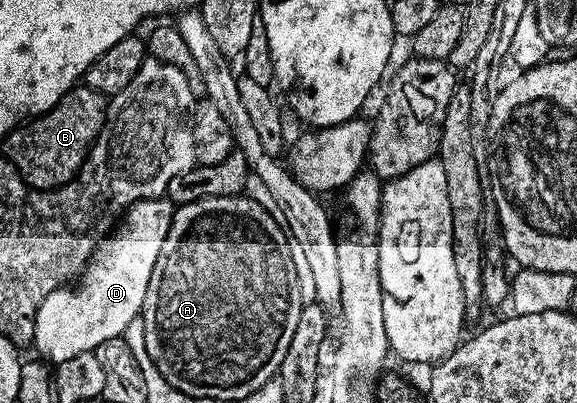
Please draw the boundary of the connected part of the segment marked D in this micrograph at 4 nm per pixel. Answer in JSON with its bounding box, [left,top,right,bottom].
[33,198,173,366]

